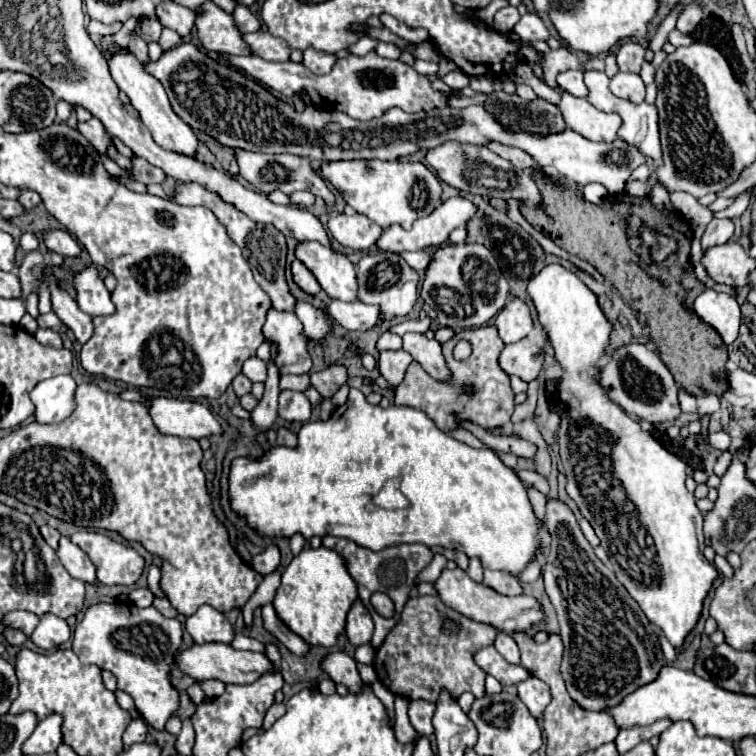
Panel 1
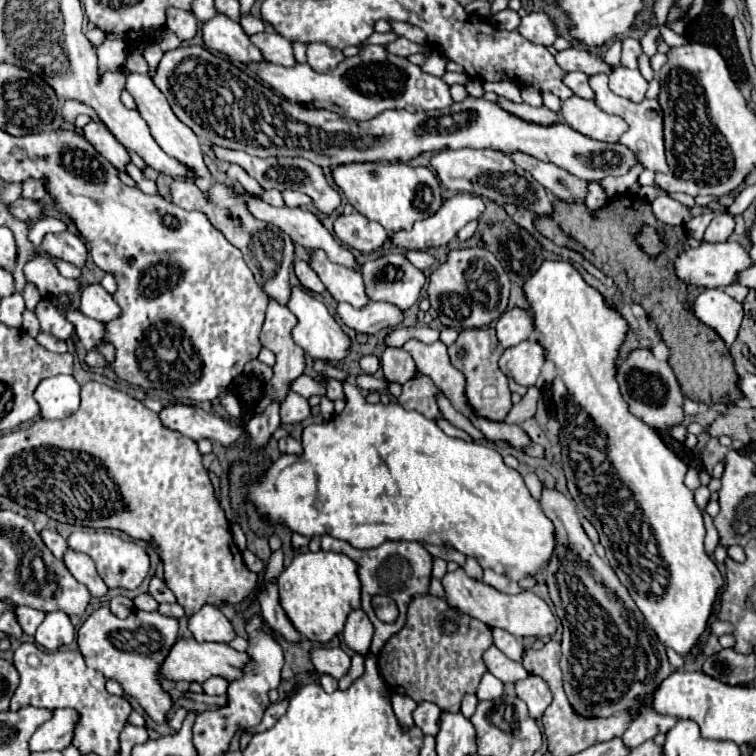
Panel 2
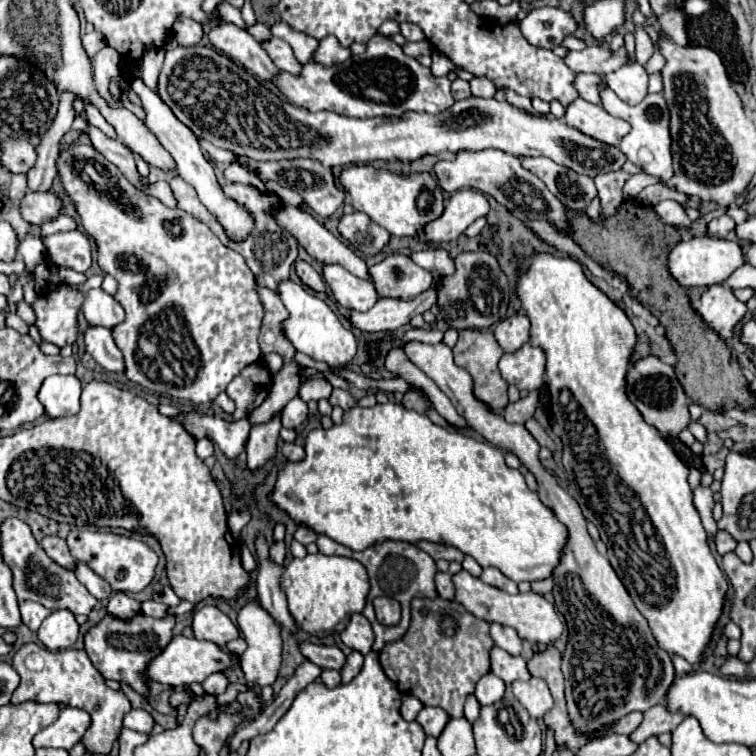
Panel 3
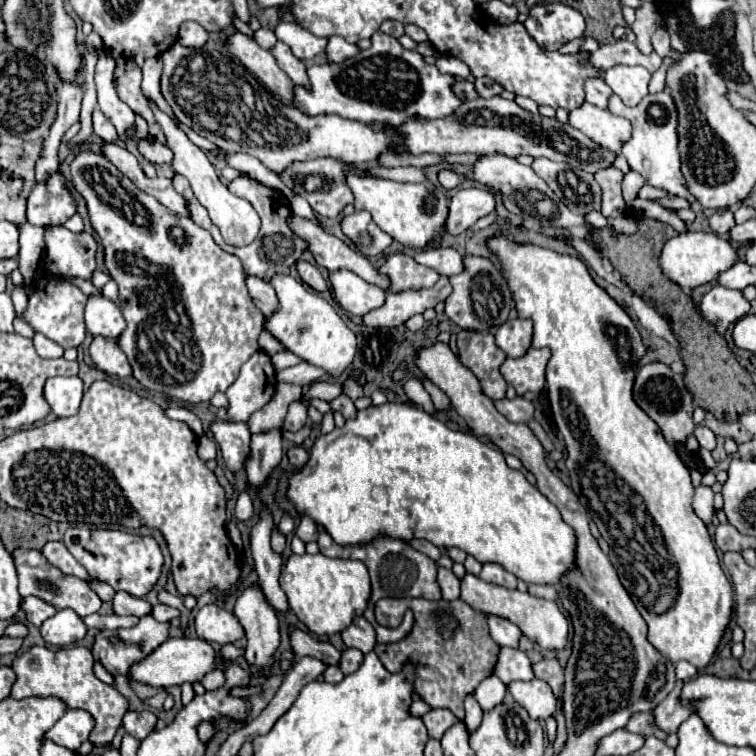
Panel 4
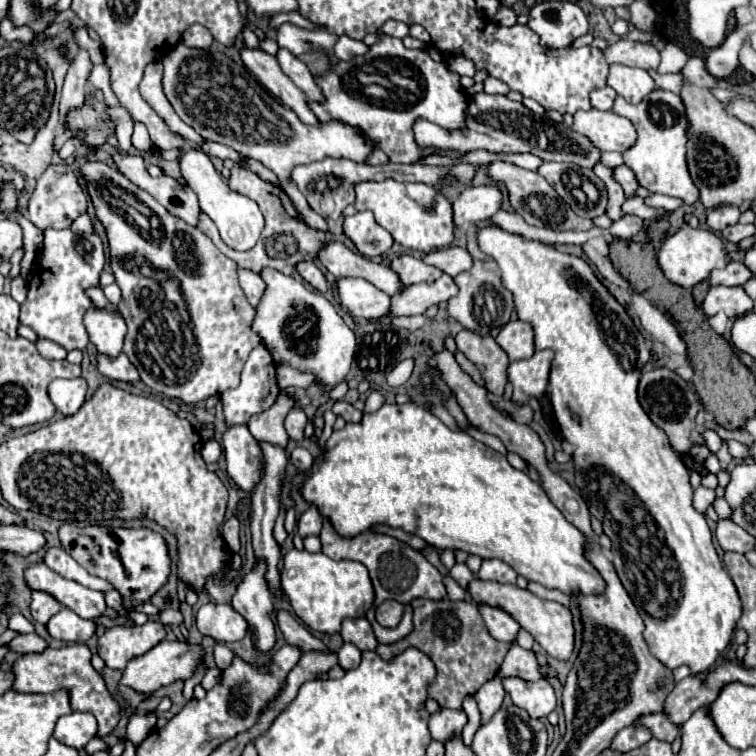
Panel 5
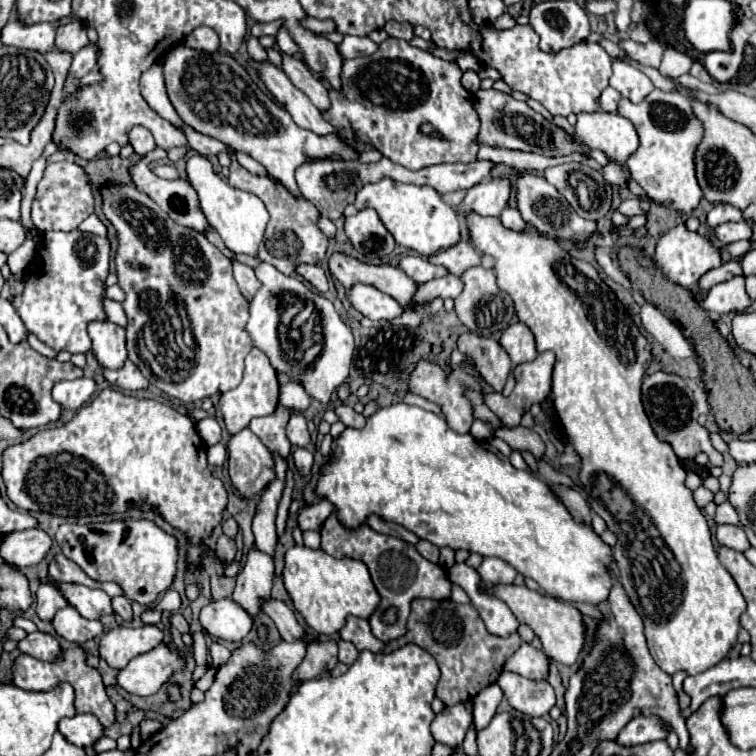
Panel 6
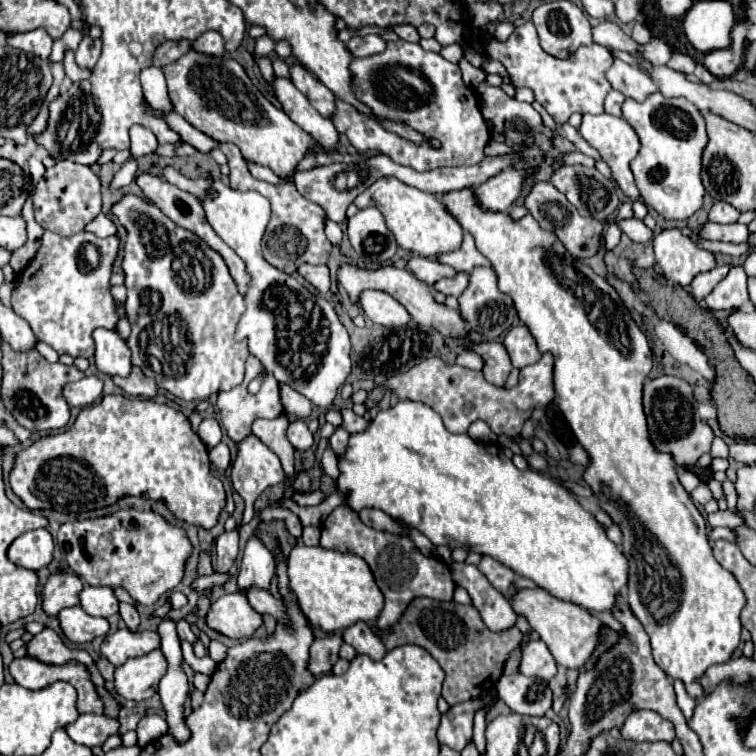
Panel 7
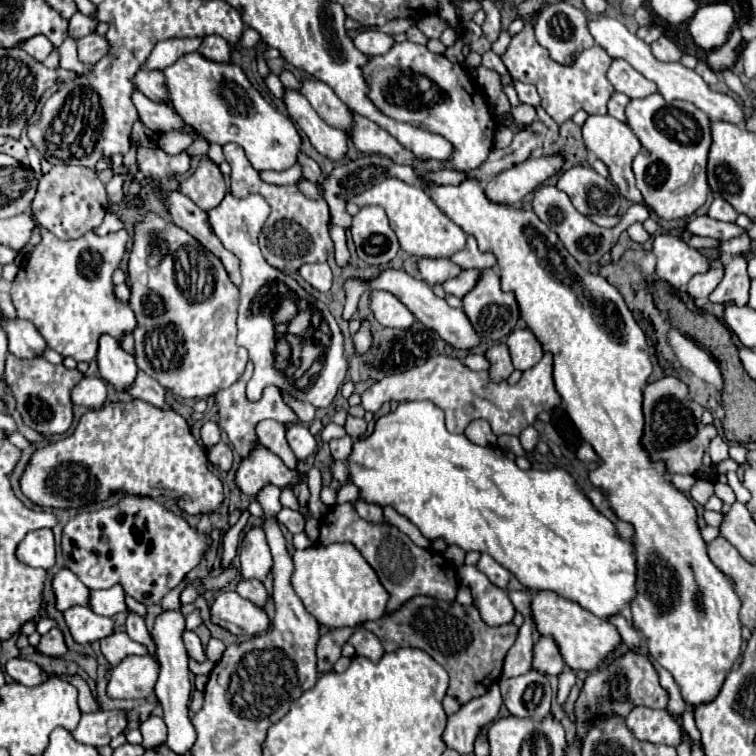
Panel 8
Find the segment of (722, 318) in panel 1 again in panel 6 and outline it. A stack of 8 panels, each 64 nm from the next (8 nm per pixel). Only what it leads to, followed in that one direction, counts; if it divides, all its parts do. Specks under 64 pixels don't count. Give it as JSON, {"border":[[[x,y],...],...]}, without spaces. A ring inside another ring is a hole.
{"border":[[[742,276],[712,286],[702,302],[706,312],[746,312],[750,306],[752,300],[744,290]]]}

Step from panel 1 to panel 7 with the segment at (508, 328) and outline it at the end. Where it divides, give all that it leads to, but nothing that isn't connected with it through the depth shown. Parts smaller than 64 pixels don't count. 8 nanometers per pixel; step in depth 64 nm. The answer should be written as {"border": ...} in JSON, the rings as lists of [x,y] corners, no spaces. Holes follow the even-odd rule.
{"border":[[[520,324],[520,326],[512,326],[504,340],[502,340],[504,348],[508,350],[510,354],[510,360],[512,360],[512,366],[514,368],[522,368],[522,366],[528,366],[528,364],[534,364],[540,360],[540,352],[536,348],[536,342],[530,334],[530,330]]]}

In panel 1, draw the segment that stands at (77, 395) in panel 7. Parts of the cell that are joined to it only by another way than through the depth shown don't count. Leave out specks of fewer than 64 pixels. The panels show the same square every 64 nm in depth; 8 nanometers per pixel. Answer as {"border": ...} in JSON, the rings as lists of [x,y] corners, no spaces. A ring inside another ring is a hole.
{"border":[[[54,376],[38,382],[30,392],[30,400],[36,406],[36,422],[54,424],[68,418],[74,410],[74,384],[72,376]]]}

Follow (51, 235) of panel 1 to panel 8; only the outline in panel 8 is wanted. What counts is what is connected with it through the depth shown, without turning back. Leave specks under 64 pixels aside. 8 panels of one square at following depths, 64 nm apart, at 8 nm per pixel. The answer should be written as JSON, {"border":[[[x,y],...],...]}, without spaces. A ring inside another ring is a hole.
{"border":[[[42,230],[40,244],[20,266],[12,282],[12,302],[18,318],[30,320],[46,344],[62,356],[90,362],[96,358],[98,338],[110,334],[122,338],[136,326],[134,312],[114,296],[112,272],[126,252],[128,234],[118,230],[106,236],[86,232],[76,240],[60,240]]]}

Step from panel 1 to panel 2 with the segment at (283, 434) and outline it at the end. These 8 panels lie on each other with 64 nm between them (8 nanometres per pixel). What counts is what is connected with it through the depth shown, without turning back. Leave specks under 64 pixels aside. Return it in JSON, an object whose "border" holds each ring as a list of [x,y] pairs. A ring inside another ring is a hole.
{"border":[[[292,436],[280,438],[280,440],[278,440],[278,448],[280,448],[280,452],[286,452],[286,454],[300,454],[300,452],[302,452],[300,442],[294,440]]]}

